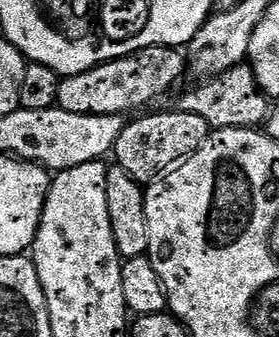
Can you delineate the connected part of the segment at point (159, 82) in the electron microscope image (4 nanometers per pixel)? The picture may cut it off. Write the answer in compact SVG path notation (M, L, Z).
M153 45L139 53L131 53L128 57L105 61L103 65L97 65L80 75L63 77L57 108L72 111L76 115L130 115L145 110L150 107L145 105L164 96L181 79L182 72L187 72L187 58L178 53L181 52L169 45Z

